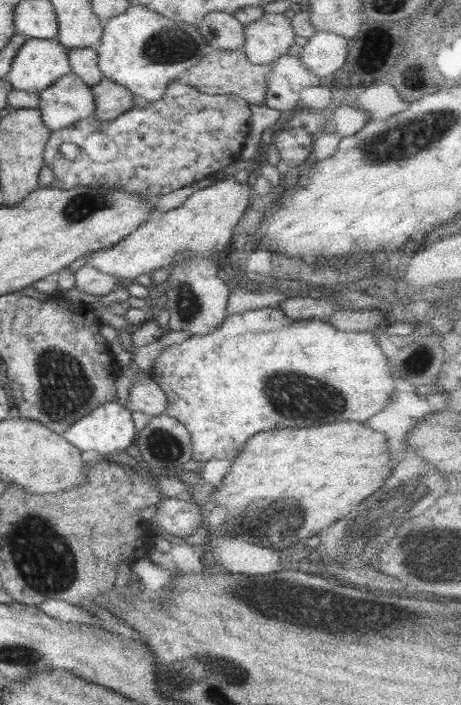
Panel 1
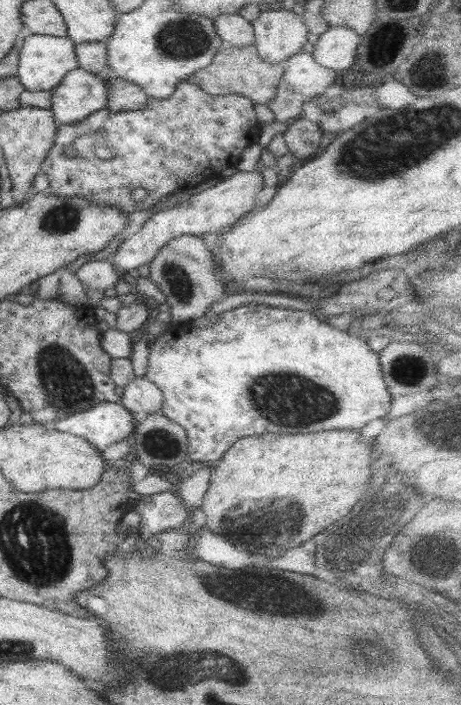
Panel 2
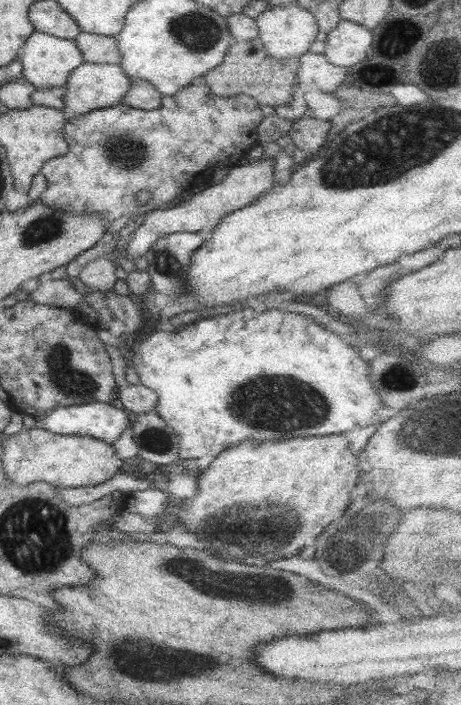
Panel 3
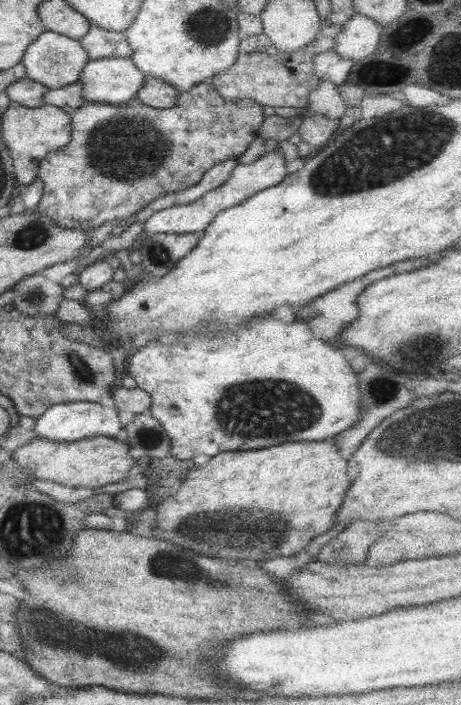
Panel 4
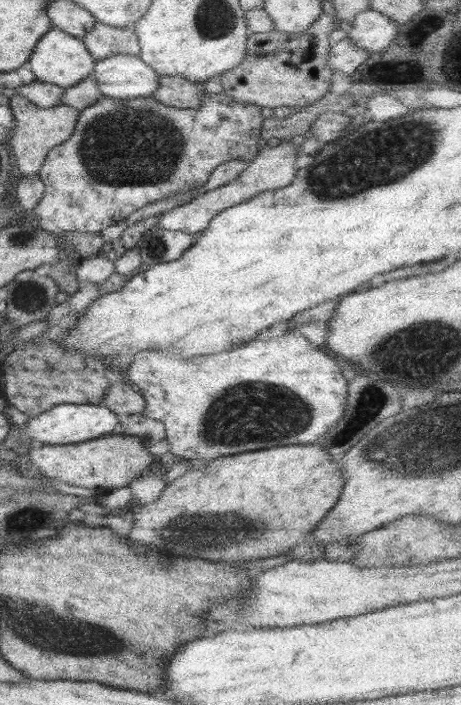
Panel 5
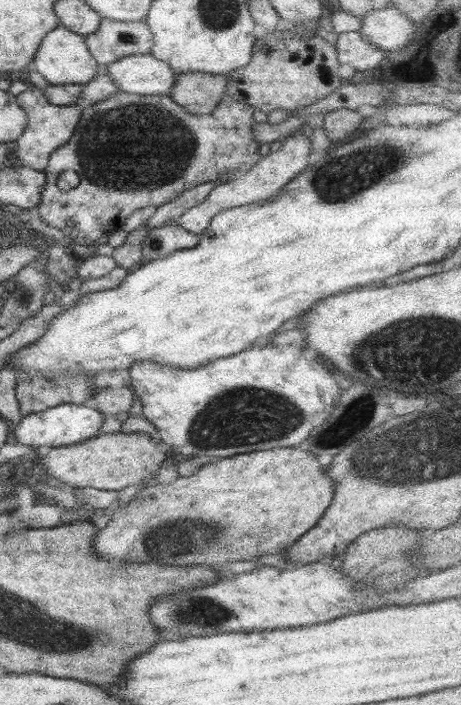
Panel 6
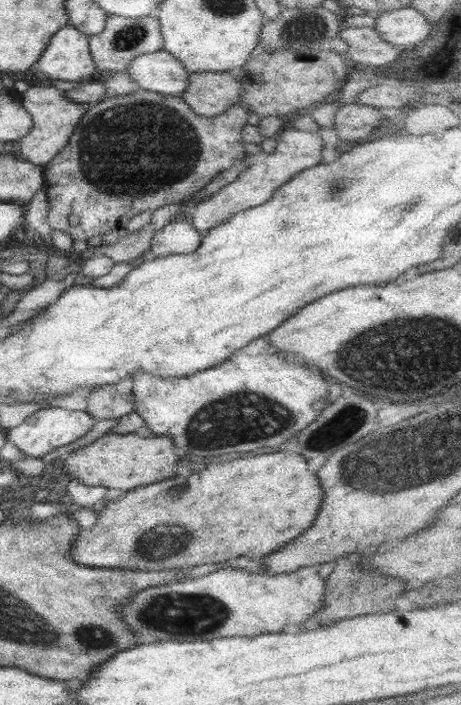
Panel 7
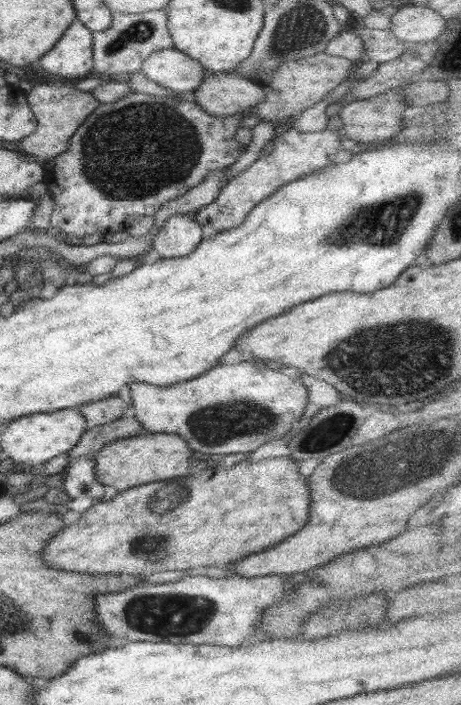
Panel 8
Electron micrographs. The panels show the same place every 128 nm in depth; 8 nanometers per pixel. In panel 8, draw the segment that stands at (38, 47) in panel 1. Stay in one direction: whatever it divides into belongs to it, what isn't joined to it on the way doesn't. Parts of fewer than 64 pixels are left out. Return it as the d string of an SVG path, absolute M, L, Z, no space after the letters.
M76 17L54 47L39 59L40 66L60 80L88 76L93 69L92 36Z

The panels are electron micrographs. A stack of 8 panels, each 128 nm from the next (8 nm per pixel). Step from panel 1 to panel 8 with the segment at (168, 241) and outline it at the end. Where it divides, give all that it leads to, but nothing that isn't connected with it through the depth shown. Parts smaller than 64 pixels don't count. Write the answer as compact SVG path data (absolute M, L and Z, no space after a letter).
M292 128L282 135L276 135L272 140L273 150L268 155L267 152L262 154L252 166L231 178L210 204L199 208L193 215L194 220L202 225L204 237L213 237L224 230L236 228L245 222L248 213L259 202L266 200L281 186L330 167L334 163L335 153L340 151L341 138L345 137L343 131L337 133L327 128L320 132L300 132Z

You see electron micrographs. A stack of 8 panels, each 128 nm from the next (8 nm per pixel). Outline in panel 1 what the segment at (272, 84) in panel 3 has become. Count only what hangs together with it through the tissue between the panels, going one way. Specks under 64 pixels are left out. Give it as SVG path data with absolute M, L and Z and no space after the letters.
M214 49L185 73L189 86L196 88L198 92L208 95L235 95L248 104L263 105L267 80L272 70L270 65L250 64L242 49Z

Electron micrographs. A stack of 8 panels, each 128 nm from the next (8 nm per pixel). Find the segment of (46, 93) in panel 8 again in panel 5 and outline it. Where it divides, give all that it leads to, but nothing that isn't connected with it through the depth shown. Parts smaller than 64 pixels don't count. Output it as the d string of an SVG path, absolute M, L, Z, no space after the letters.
M16 93L9 100L9 106L14 115L15 127L13 135L6 141L6 144L15 160L18 175L37 175L51 148L66 142L72 136L79 117L79 110L66 105L38 108L32 102L28 102L28 98Z

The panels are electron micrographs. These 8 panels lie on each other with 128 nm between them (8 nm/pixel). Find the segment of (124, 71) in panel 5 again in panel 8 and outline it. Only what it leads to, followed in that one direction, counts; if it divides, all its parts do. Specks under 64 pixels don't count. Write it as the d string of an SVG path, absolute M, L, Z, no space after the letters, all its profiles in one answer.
M172 48L150 54L142 63L141 71L154 84L176 92L178 97L196 91L208 72L190 56Z

